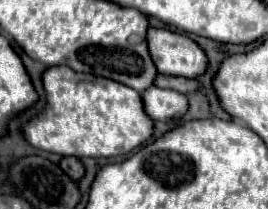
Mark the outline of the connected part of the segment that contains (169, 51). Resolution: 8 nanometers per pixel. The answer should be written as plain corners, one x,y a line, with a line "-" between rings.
148,29
150,55
160,73
180,77
200,77
208,67
208,57
200,45
168,29

